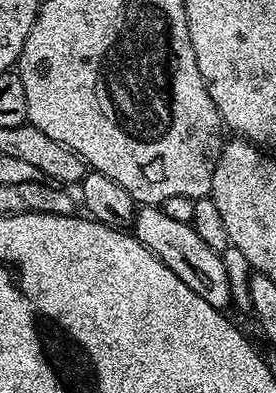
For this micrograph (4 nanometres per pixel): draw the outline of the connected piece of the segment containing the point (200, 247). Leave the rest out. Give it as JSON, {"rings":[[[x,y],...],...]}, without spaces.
{"rings":[[[143,206],[135,213],[133,235],[153,254],[157,254],[157,258],[161,258],[161,262],[165,262],[165,266],[169,266],[169,270],[173,270],[173,274],[177,274],[177,278],[193,290],[193,294],[205,298],[209,306],[226,309],[226,304],[231,300],[231,276],[227,273],[227,264],[220,252],[201,239],[201,234],[197,234],[191,223],[169,218],[162,207]]]}

